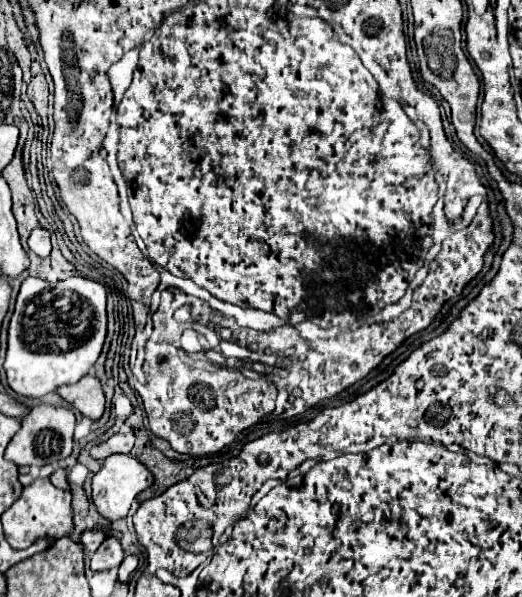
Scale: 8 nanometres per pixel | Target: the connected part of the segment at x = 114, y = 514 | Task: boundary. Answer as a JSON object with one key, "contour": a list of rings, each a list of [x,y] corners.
{"contour":[[[111,454],[109,458],[103,460],[103,466],[101,470],[93,476],[93,504],[97,508],[97,512],[107,518],[107,520],[119,520],[119,518],[125,518],[135,496],[149,488],[153,484],[153,474],[139,462],[135,460],[133,456],[129,454]]]}

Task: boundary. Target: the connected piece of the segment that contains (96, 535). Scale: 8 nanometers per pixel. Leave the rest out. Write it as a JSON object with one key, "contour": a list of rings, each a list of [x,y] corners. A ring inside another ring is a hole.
{"contour":[[[85,530],[79,538],[79,544],[85,550],[85,554],[93,554],[103,540],[105,540],[103,530]]]}

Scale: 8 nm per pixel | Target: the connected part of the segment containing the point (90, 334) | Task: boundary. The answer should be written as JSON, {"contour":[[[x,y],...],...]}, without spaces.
{"contour":[[[27,276],[21,282],[15,312],[9,322],[5,372],[9,386],[27,398],[43,398],[63,384],[81,380],[97,362],[107,336],[107,290],[103,284],[71,276],[55,286]]]}

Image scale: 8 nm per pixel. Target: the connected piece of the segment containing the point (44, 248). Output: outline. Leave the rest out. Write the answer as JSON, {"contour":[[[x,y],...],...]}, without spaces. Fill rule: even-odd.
{"contour":[[[35,228],[29,236],[29,250],[33,250],[37,256],[47,258],[51,254],[51,240],[49,240],[49,232],[43,228]]]}

